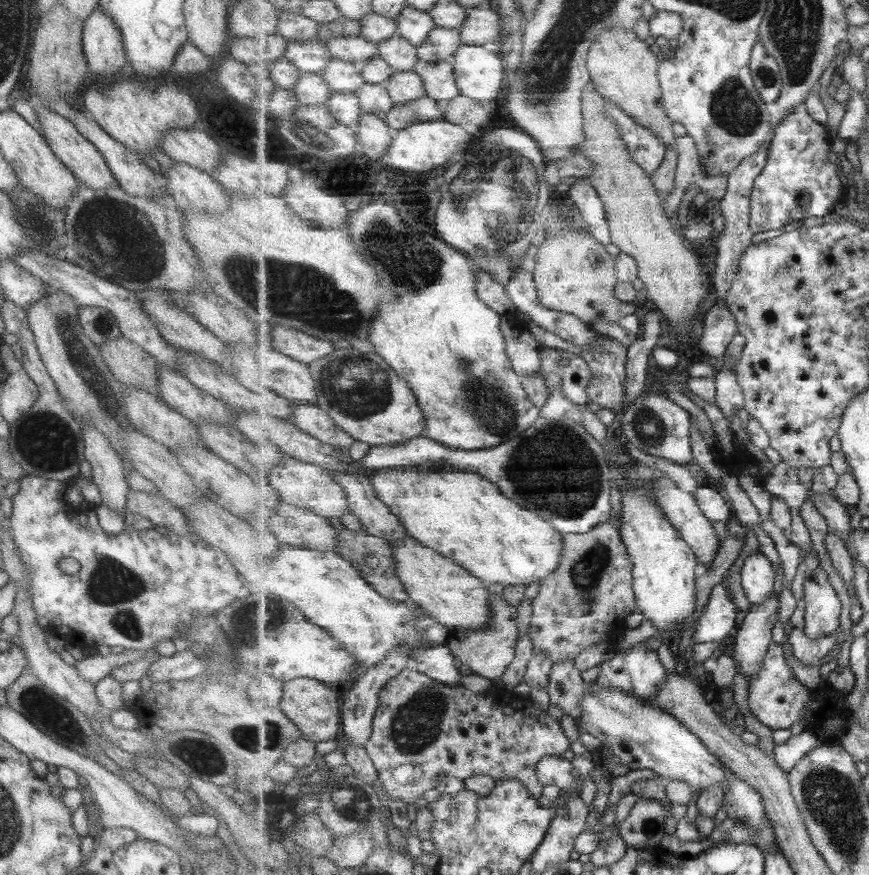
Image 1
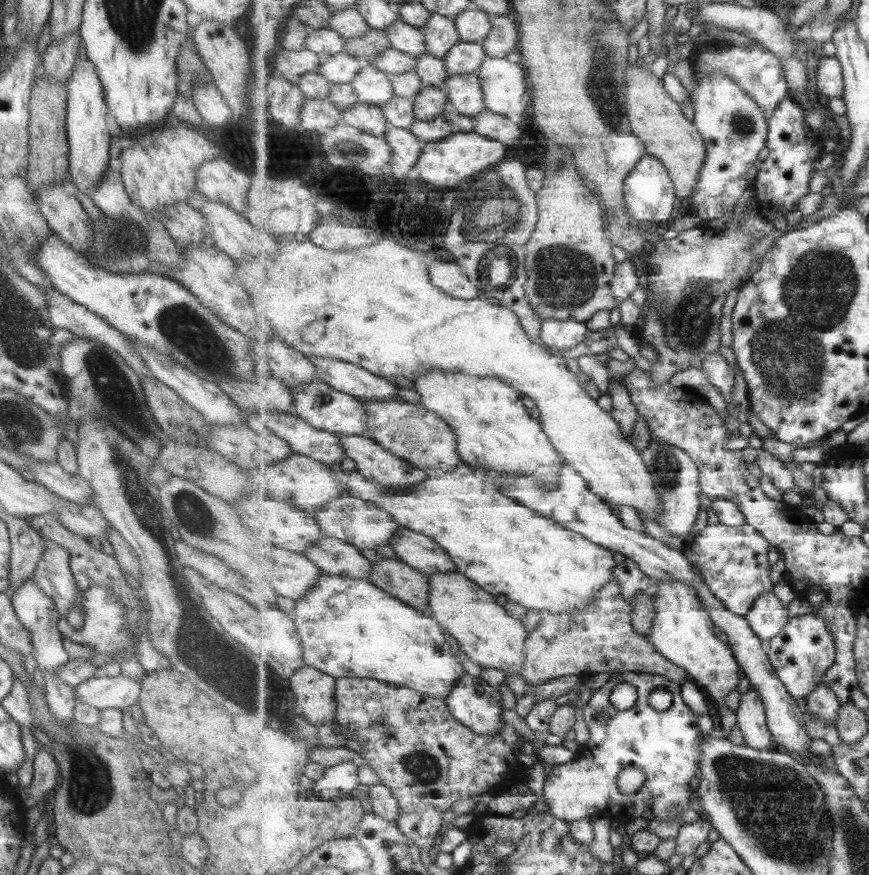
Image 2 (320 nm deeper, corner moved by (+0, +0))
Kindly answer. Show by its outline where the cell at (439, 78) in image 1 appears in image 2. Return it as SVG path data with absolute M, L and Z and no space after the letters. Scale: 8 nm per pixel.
M477 72L450 76L446 84L451 109L474 118L486 109L485 91Z

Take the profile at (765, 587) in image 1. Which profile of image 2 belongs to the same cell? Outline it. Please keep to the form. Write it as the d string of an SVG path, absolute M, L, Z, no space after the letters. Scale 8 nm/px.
M770 590L762 594L753 605L752 612L746 617L751 629L761 640L773 640L789 624L789 610Z

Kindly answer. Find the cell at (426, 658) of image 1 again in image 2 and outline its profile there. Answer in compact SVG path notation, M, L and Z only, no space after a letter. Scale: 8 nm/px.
M466 674L464 678L457 683L456 689L448 696L446 700L453 716L461 721L465 726L473 729L479 736L493 736L502 734L505 720L503 720L502 690L500 687L491 686L482 676L475 677Z

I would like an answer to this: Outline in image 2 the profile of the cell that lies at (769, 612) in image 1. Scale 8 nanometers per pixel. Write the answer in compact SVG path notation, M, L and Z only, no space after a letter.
M754 688L742 695L742 703L736 716L744 744L757 750L776 750L773 735L768 727L764 702Z

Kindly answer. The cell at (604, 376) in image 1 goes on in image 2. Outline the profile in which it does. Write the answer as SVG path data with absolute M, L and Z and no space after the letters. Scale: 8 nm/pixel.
M612 382L609 394L612 396L614 409L612 415L620 424L624 435L629 439L633 438L640 412L633 404L628 388L622 383Z

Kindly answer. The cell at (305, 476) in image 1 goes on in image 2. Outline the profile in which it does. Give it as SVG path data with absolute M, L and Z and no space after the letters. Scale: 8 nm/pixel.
M351 495L343 496L323 505L315 516L316 522L324 530L325 536L340 539L357 549L391 547L391 539L393 539L393 536L397 537L397 531L402 528L394 521L389 512L381 510L375 502L362 500Z

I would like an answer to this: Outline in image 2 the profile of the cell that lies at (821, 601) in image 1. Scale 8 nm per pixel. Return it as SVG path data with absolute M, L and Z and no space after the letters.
M810 613L790 618L781 634L770 640L768 655L776 668L777 676L780 676L791 696L802 704L817 690L826 672L835 664L836 642L828 628L825 620Z

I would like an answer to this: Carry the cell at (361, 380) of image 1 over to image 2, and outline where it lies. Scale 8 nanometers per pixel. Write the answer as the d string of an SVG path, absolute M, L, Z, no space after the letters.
M365 399L363 404L368 410L370 437L383 448L427 471L430 476L441 476L462 469L464 460L458 449L456 432L436 412L401 399L387 402Z

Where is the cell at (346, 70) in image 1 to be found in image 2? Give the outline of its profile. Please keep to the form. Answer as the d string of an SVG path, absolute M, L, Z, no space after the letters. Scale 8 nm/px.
M365 63L351 84L355 87L361 102L378 107L385 106L396 96L391 77L368 63Z

